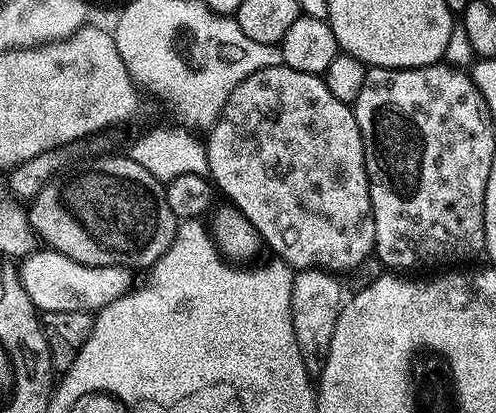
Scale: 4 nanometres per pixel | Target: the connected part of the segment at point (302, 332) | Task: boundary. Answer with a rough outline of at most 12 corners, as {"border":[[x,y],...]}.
{"border":[[295,270],[291,311],[312,376],[345,301],[338,273]]}

